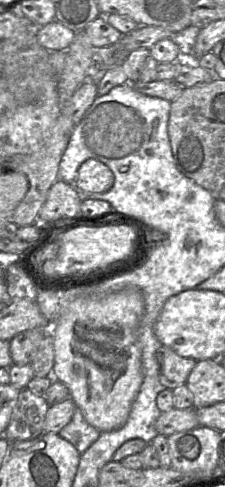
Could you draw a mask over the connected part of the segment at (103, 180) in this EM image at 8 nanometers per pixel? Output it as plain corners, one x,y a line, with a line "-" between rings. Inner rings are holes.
87,159
79,169
77,187
86,193
103,193
114,184
114,174
108,166
96,159

